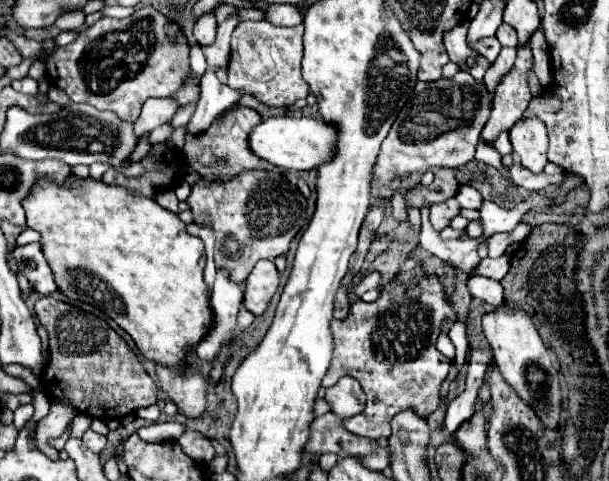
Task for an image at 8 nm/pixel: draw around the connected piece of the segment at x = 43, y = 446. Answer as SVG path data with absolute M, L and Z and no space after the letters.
M51 402L51 410L45 416L45 420L41 420L37 424L35 430L35 440L37 440L37 448L43 450L49 458L59 458L59 452L55 448L49 446L49 438L59 438L67 424L77 416L77 412L71 406L59 404L59 402Z

